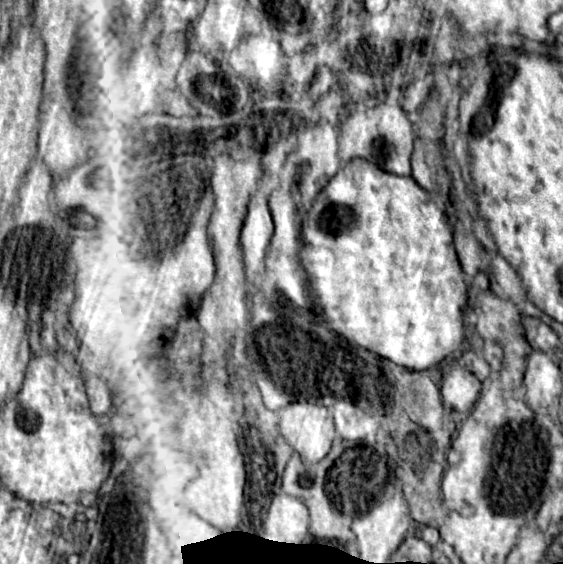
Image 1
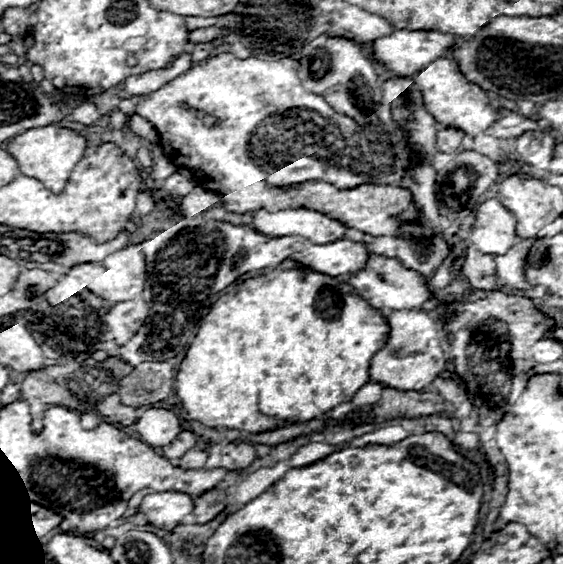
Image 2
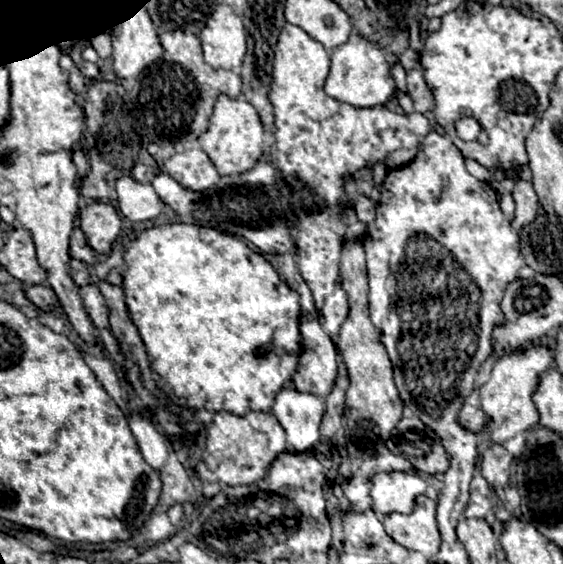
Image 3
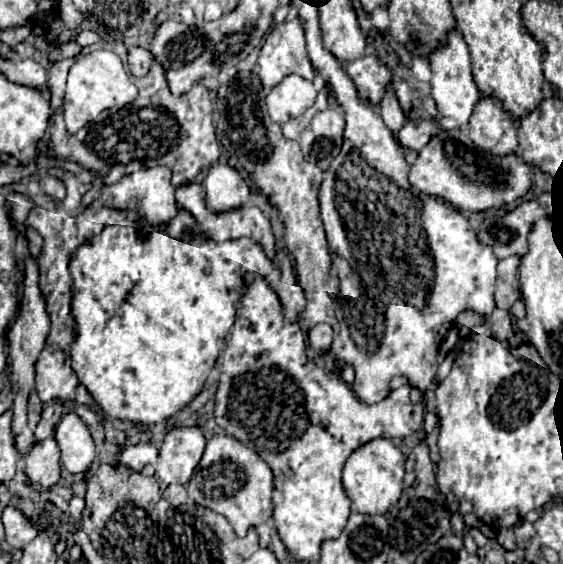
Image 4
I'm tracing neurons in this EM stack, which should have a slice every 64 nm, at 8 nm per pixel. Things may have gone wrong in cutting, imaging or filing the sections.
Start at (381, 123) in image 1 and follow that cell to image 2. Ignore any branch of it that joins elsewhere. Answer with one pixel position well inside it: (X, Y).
(412, 358)

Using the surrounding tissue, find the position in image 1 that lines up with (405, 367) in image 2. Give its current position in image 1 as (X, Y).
(395, 139)

